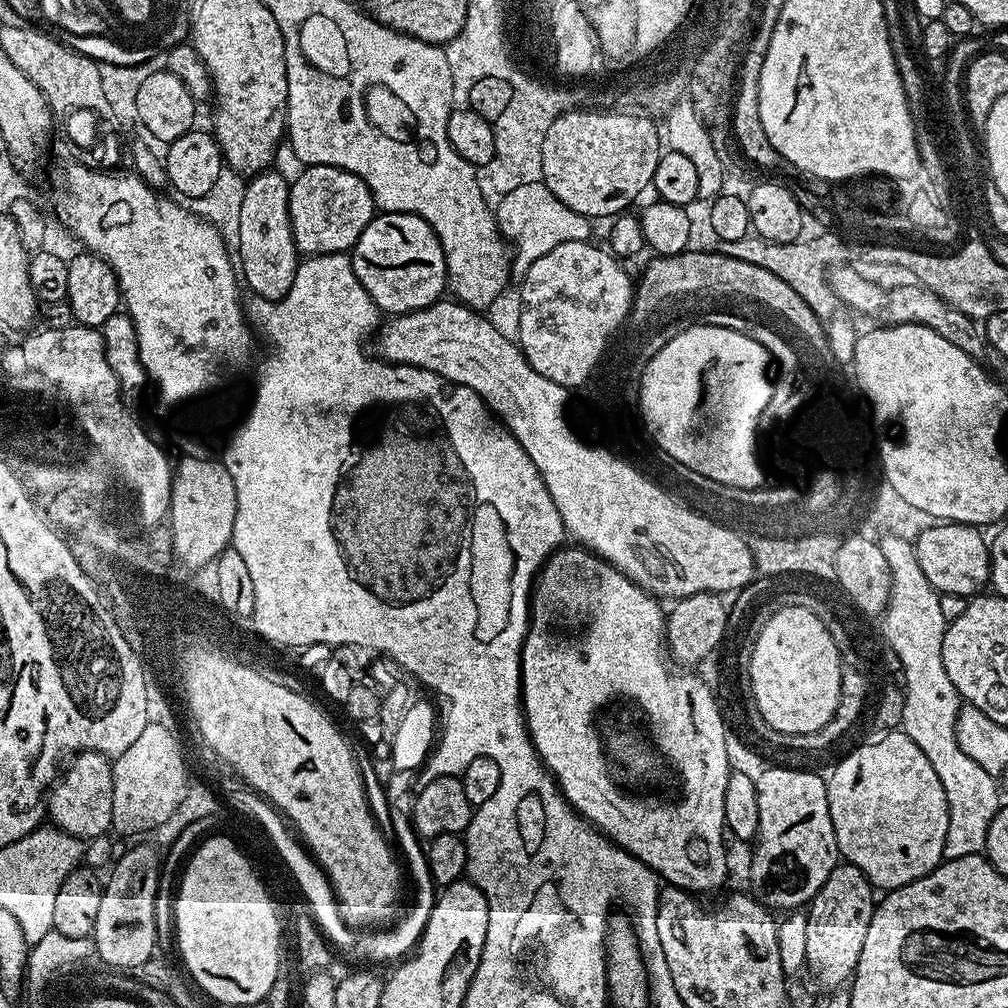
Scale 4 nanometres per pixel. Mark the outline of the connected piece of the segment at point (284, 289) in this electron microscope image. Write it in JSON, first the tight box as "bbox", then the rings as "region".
{"bbox":[235,170,298,301],"region":[[[273,170],[256,173],[243,185],[242,210],[238,238],[235,243],[240,247],[238,272],[243,283],[248,283],[247,291],[254,296],[278,301],[294,286],[294,274],[298,263],[298,251],[291,228],[288,209],[289,181],[283,180]]]}

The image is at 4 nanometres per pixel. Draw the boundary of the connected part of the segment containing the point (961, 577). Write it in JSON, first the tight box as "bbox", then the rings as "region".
{"bbox":[914,522,992,598],"region":[[[936,522],[931,525],[920,537],[915,537],[914,547],[918,566],[922,566],[922,574],[930,578],[930,586],[945,596],[962,596],[971,598],[985,591],[992,574],[992,558],[990,555],[990,544],[979,527],[971,524],[953,524],[951,522]]]}

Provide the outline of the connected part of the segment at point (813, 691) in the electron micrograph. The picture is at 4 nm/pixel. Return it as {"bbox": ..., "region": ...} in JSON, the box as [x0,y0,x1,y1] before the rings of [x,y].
{"bbox":[746,606,846,735],"region":[[[786,606],[779,610],[762,626],[751,651],[752,657],[746,669],[752,683],[752,699],[769,727],[786,735],[806,735],[821,730],[830,722],[838,708],[846,668],[830,630],[810,610],[801,606]]]}

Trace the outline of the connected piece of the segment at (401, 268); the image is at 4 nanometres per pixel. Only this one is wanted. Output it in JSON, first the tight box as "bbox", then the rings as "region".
{"bbox":[351,212,448,314],"region":[[[380,212],[362,230],[361,236],[351,248],[352,269],[367,290],[372,303],[381,313],[403,314],[417,312],[423,308],[429,308],[437,300],[445,295],[448,282],[446,270],[446,258],[440,245],[440,237],[434,234],[434,230],[420,216],[409,212]]]}

